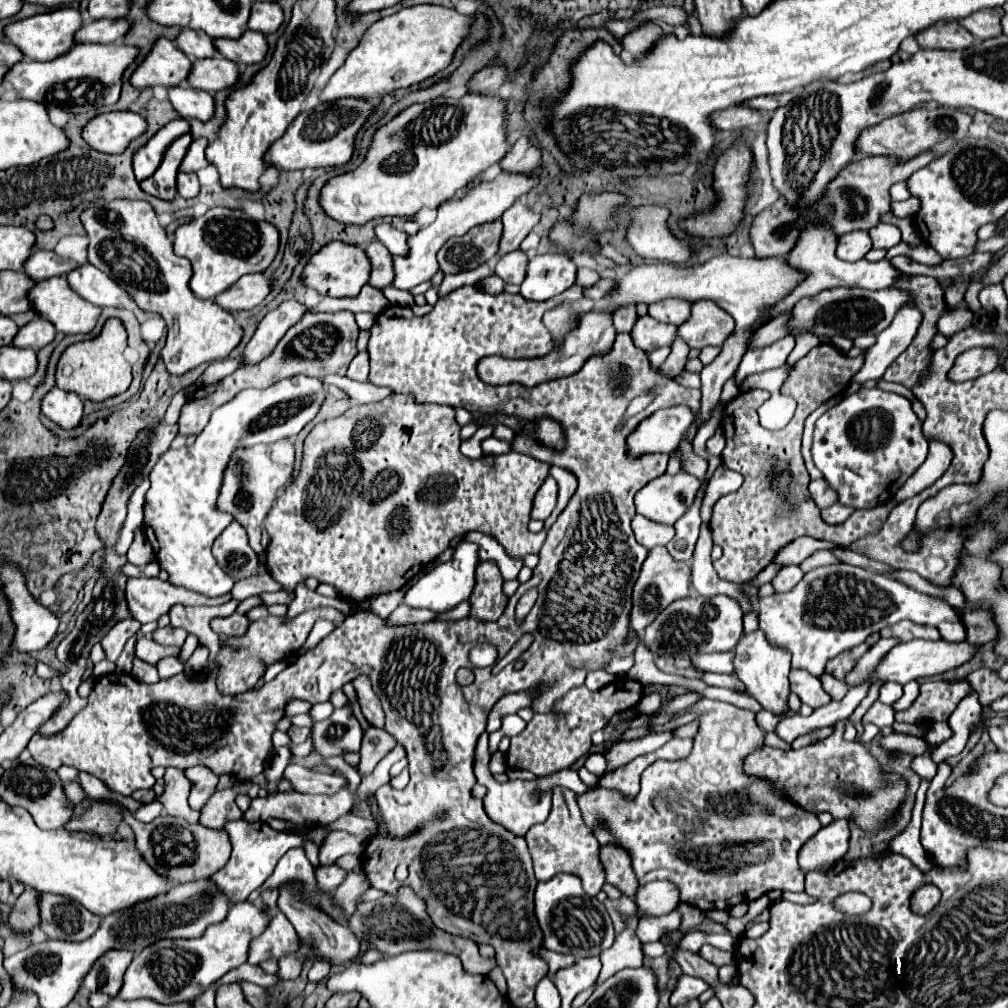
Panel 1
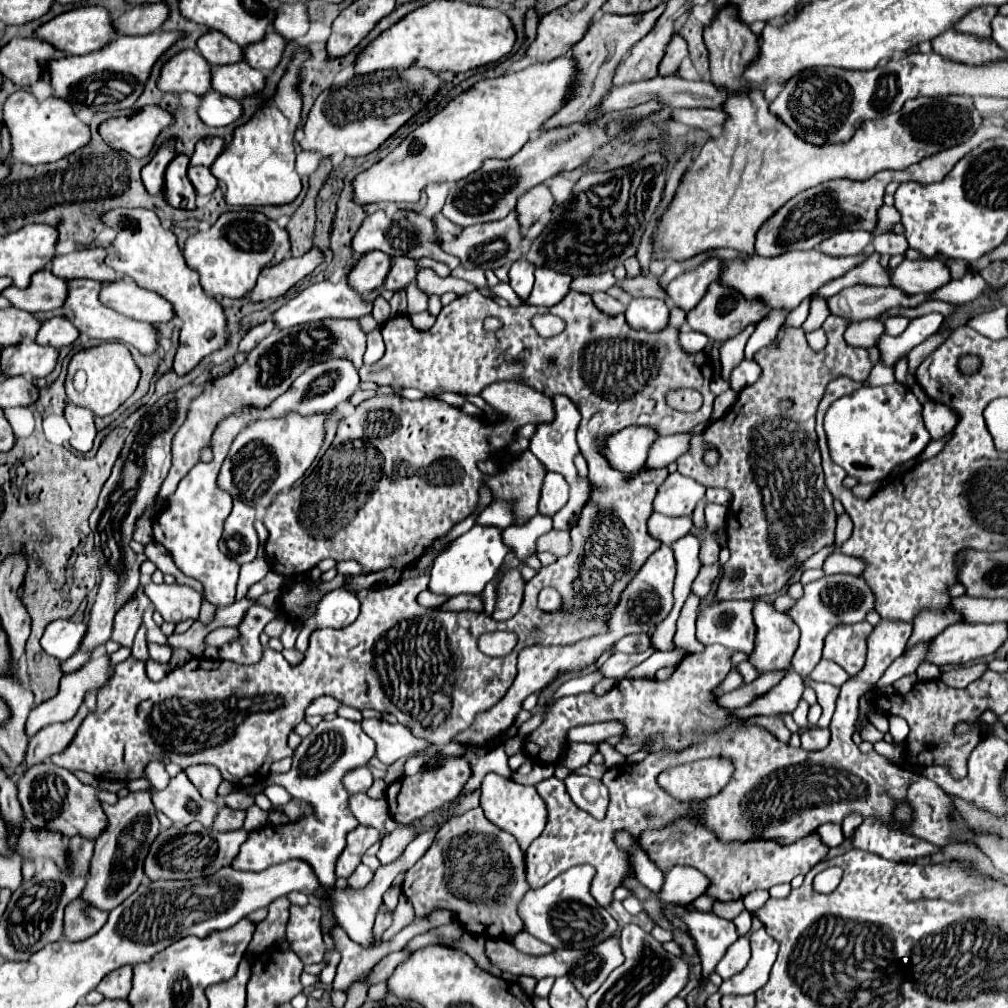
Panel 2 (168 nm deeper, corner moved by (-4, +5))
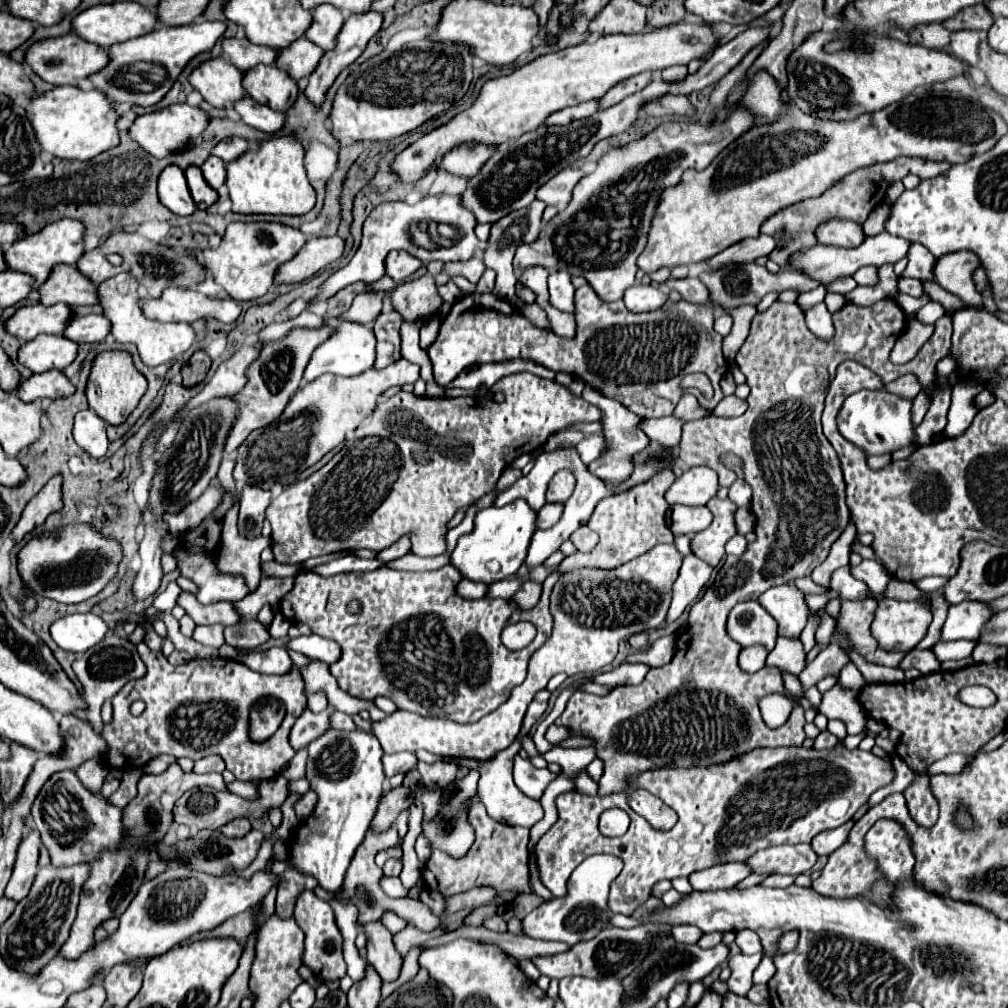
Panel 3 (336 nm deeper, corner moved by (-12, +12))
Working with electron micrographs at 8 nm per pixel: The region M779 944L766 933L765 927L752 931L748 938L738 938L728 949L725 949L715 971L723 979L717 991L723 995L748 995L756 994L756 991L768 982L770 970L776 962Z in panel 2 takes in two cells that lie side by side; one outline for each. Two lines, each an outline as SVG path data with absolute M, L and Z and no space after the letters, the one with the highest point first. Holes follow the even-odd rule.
M760 927L750 933L749 945L751 958L748 964L736 976L722 981L717 989L721 996L756 994L768 982L770 970L779 952L778 942L766 933L765 927Z
M738 938L728 949L725 949L715 971L723 980L740 973L751 958L751 947L748 938Z

